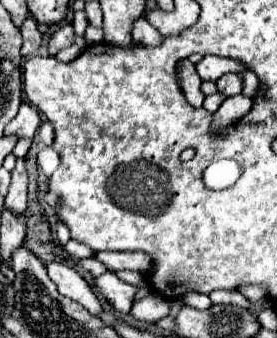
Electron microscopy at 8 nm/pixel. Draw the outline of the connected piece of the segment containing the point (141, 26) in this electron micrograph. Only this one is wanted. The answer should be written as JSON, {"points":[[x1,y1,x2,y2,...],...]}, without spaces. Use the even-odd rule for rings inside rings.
{"points":[[144,16,134,22,132,36,134,36,134,42,142,44,142,46,160,46,162,44,162,36,148,24,148,20]]}

